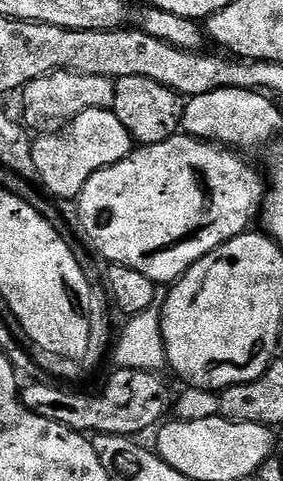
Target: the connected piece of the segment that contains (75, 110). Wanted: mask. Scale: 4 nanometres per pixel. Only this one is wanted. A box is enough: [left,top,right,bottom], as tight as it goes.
[20,69,114,132]

